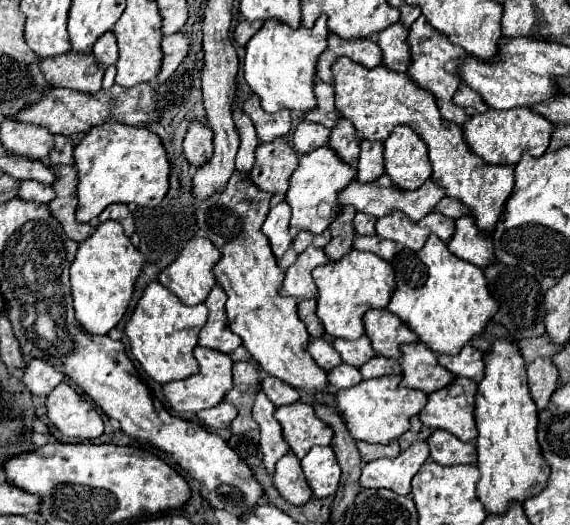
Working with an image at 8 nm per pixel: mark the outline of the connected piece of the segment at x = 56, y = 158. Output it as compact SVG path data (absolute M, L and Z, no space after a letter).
M55 135L55 149L49 155L49 163L73 165L73 149L75 149L75 143L71 141L71 137Z

